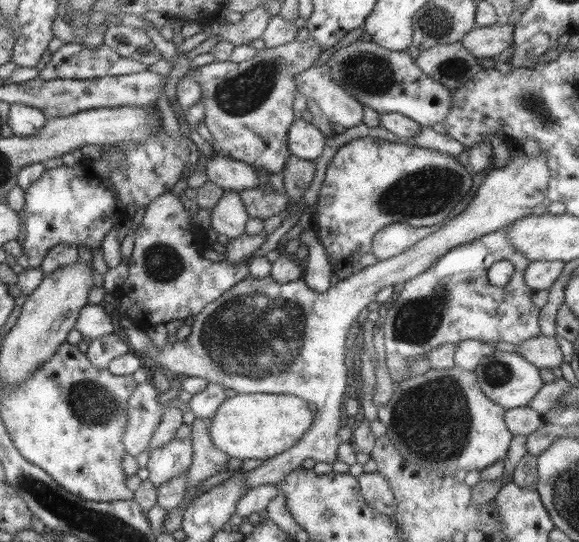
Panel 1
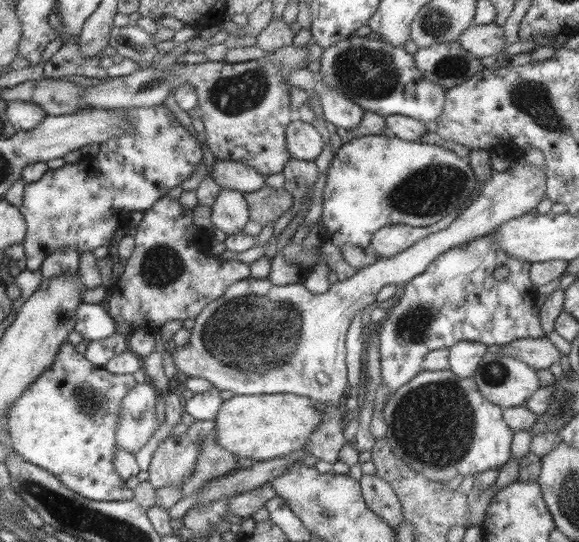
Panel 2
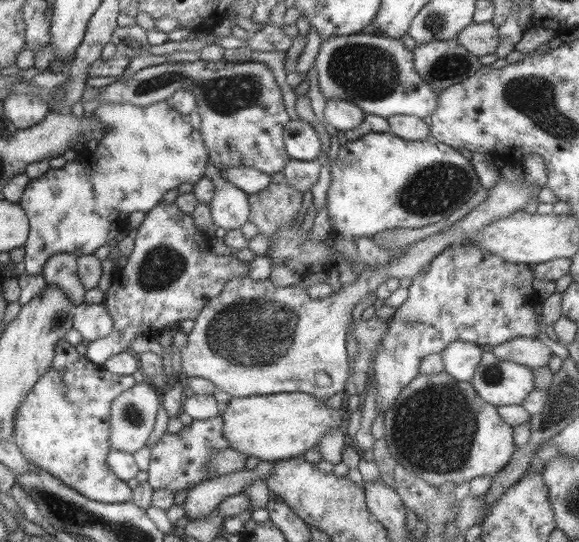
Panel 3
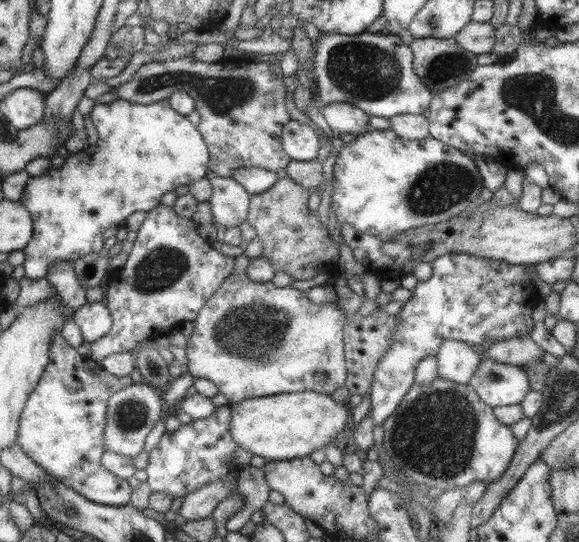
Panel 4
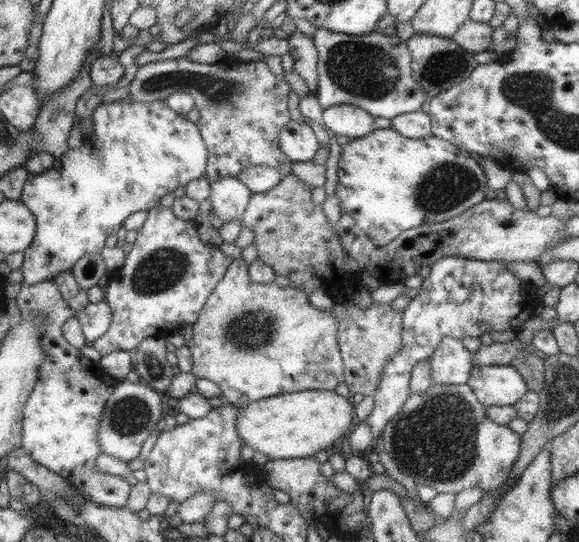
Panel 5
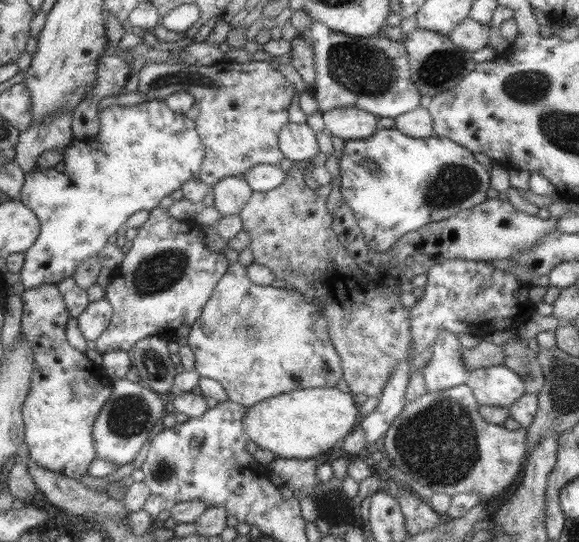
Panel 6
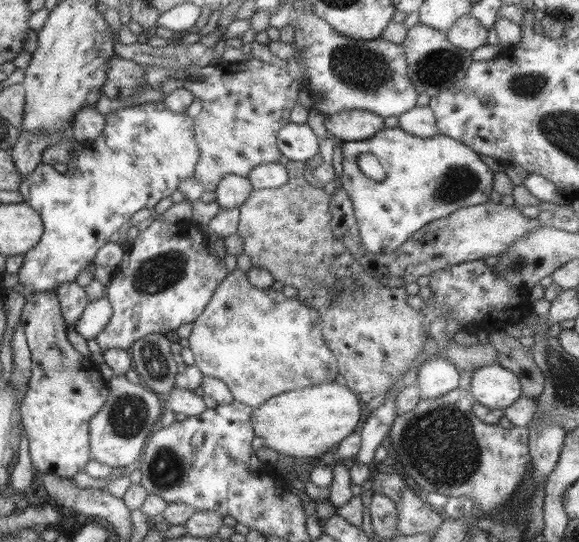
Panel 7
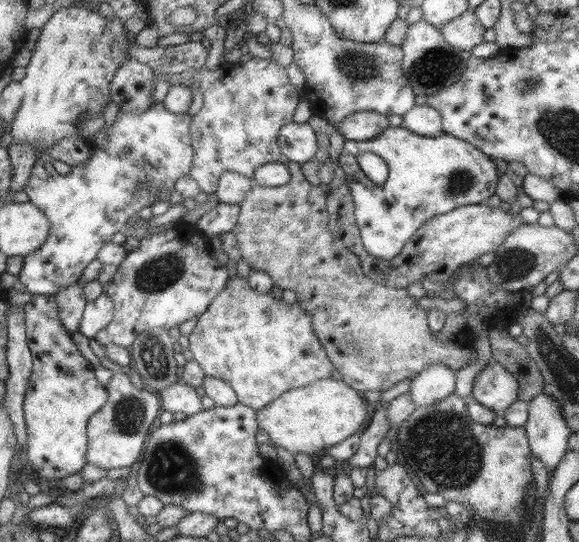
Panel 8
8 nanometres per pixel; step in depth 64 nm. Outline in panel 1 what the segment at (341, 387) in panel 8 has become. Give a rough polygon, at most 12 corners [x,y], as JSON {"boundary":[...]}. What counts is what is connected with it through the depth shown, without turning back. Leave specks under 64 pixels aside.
{"boundary":[[298,396],[225,398],[208,421],[227,457],[265,461],[313,420]]}

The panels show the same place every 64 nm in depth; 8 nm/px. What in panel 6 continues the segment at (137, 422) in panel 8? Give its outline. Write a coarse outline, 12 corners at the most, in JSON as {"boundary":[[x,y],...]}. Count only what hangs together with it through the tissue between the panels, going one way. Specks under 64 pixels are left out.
{"boundary":[[112,379],[92,424],[95,458],[131,463],[165,414],[141,382]]}

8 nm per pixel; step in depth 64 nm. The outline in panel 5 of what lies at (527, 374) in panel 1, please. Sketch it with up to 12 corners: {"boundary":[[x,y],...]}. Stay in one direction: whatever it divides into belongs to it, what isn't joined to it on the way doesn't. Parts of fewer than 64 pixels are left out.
{"boundary":[[511,365],[474,366],[466,383],[486,407],[528,391]]}

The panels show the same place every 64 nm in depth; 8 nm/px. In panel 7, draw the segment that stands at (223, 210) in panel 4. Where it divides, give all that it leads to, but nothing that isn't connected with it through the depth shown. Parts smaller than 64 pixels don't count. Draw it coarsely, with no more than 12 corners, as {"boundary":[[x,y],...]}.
{"boundary":[[224,175],[215,188],[221,209],[241,207],[251,195],[246,177]]}

